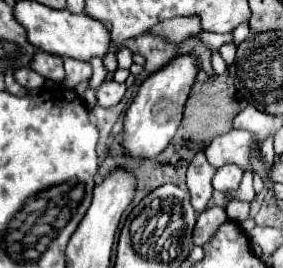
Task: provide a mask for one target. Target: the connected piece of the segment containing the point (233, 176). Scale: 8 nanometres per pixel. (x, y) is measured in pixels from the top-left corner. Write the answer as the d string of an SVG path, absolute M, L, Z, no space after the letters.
M224 165L216 171L212 185L218 191L228 191L228 189L236 189L240 185L242 179L242 169L238 165Z

